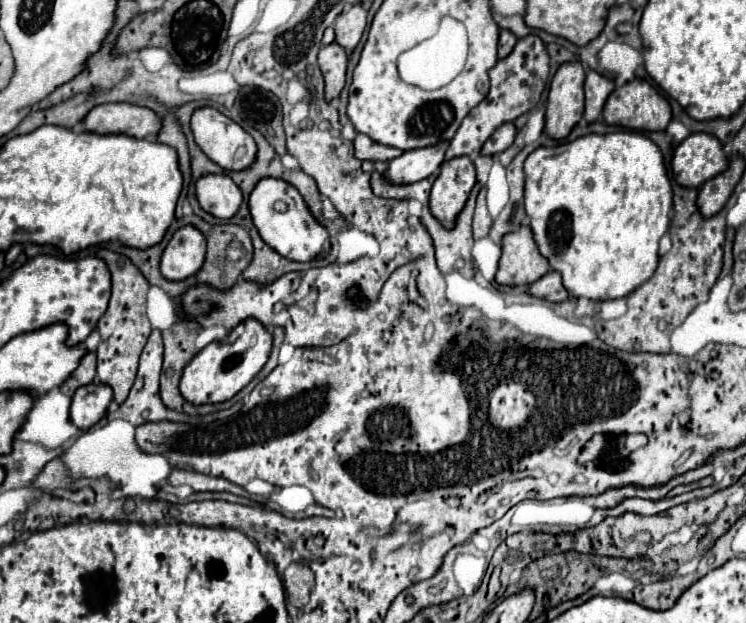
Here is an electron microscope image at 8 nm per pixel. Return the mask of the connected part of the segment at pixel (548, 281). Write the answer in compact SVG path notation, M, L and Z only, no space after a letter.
M550 270L546 276L536 280L530 286L530 294L538 296L538 298L544 298L544 300L550 300L550 302L562 302L570 296L568 290L562 286L562 276L554 270Z

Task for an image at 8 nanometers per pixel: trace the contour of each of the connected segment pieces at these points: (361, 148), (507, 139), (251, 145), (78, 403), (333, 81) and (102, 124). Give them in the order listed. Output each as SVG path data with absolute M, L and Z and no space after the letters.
M358 134L354 138L354 150L356 150L356 156L360 160L372 160L372 162L378 162L378 160L390 162L392 158L398 158L404 154L400 148L378 144L372 138L368 138L366 134Z
M502 124L482 146L480 154L486 154L486 156L496 156L500 152L504 152L516 138L516 128L514 124Z
M198 108L192 114L192 130L194 130L194 138L196 144L202 148L202 152L214 160L218 166L222 166L224 170L230 172L238 172L238 170L246 170L254 164L256 160L256 142L254 138L236 122L232 122L230 118L226 118L224 114L220 114L214 108Z
M88 384L76 390L70 406L70 420L80 428L88 430L98 424L112 400L112 388L106 384Z
M332 42L328 46L320 48L318 54L318 66L324 72L326 80L326 100L330 102L332 98L340 96L344 84L346 84L346 66L348 66L348 54L346 50Z
M118 102L118 104L100 104L92 108L84 120L88 132L96 134L126 134L134 138L156 138L162 128L162 118L138 104Z

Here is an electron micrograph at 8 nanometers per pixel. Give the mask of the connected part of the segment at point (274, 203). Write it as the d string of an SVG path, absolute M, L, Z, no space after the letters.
M264 178L252 190L248 206L250 206L252 220L262 236L262 240L266 240L266 244L270 244L270 248L274 248L280 256L296 260L296 262L310 262L310 260L318 258L320 254L324 254L324 256L330 254L328 230L316 222L316 218L310 214L306 202L304 202L304 198L292 184L288 184L284 180L276 180L276 178Z

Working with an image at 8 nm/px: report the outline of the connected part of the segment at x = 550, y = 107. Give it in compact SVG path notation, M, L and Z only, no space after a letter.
M580 60L564 62L554 74L546 102L544 132L556 140L566 138L584 114L584 78L586 70Z

